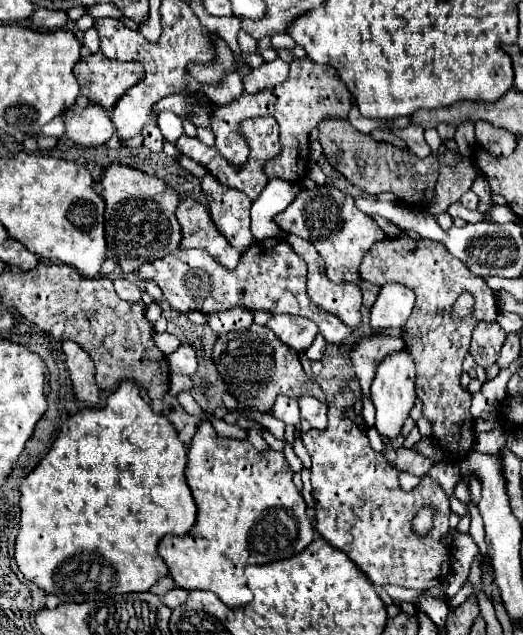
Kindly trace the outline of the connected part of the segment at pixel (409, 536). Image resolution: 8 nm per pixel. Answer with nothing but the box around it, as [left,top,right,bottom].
[302,389,450,591]

